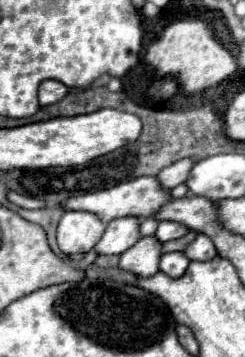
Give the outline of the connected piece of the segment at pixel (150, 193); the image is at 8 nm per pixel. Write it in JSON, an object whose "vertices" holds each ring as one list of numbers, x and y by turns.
{"vertices":[[138,177,138,179,126,181,126,183,118,183,118,185,110,187,110,189,102,189,102,191,96,191,96,193,84,193,84,195,78,195,78,197,70,197,70,199,66,199,60,205,66,211,88,211,88,213,94,213,94,215,100,217,102,223,110,223,116,217,128,217,128,215,146,219,152,213,156,213,160,209,160,205,164,205,170,199,172,199,170,193,162,191,162,187,156,181,156,177]]}

